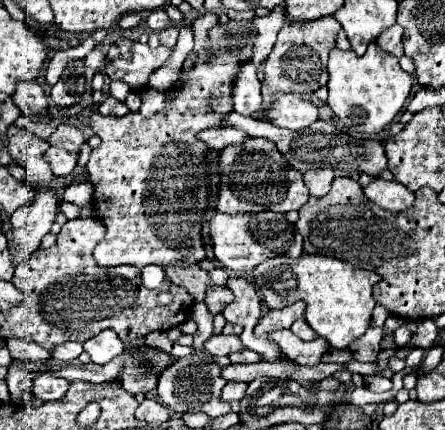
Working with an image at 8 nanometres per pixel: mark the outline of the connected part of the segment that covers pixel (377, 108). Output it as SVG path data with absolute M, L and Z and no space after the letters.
M376 42L368 44L368 50L364 56L358 56L354 50L340 50L340 48L332 48L330 50L330 58L328 58L328 106L334 110L334 114L338 116L338 120L358 132L368 132L368 134L376 134L380 132L386 124L390 124L394 120L394 116L402 110L406 98L410 96L412 90L412 74L404 72L398 64L398 58L384 52Z

